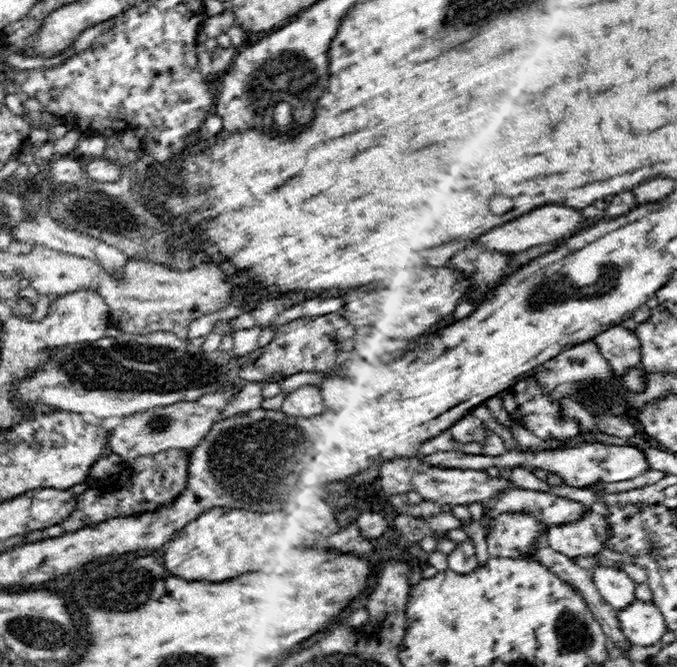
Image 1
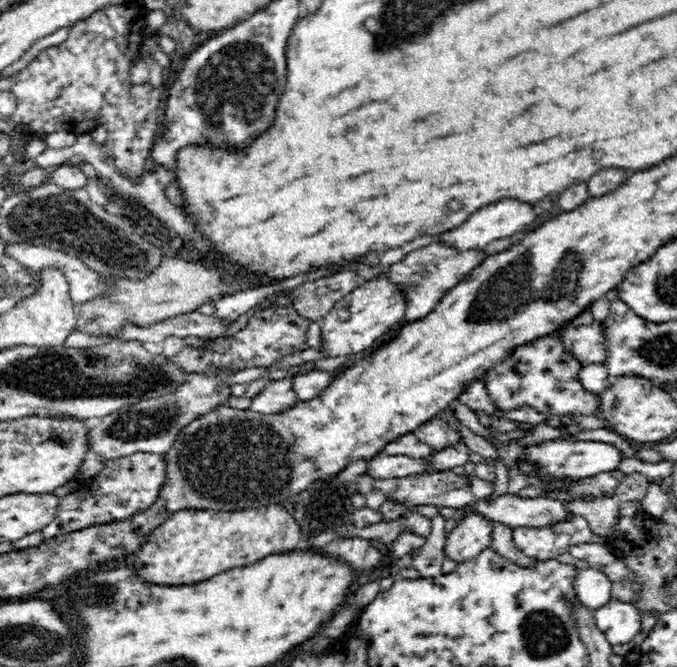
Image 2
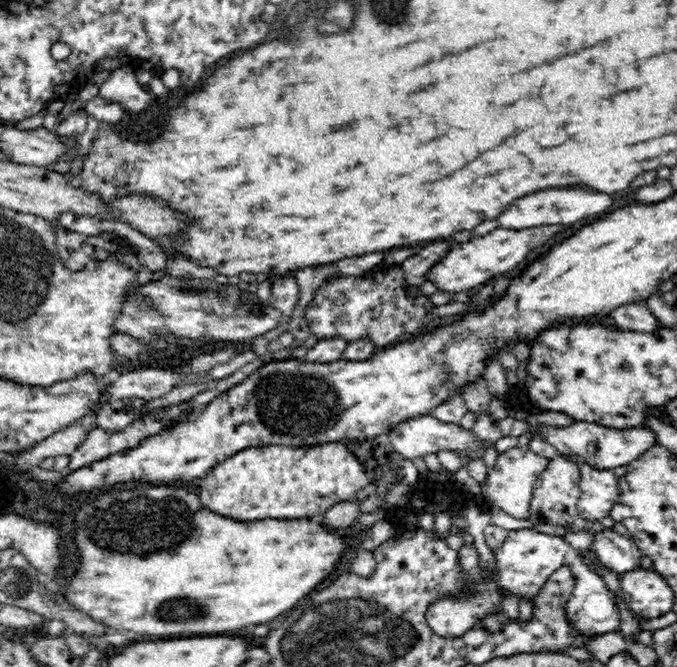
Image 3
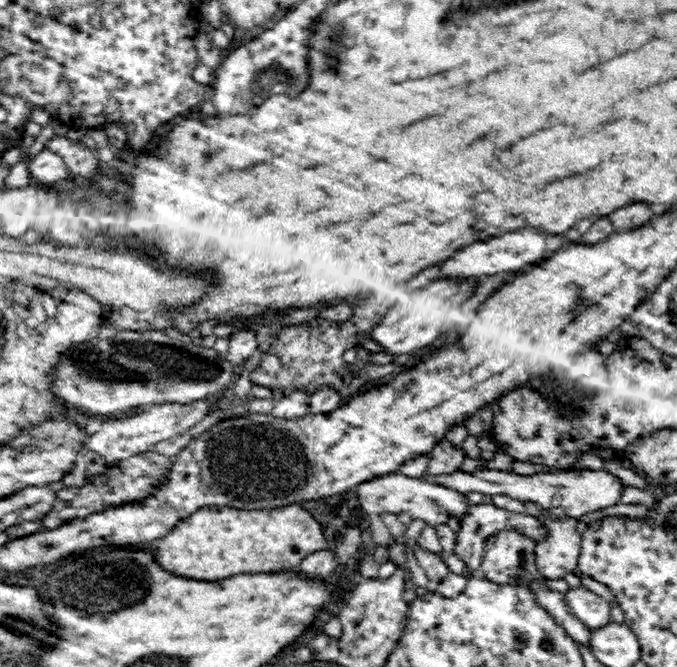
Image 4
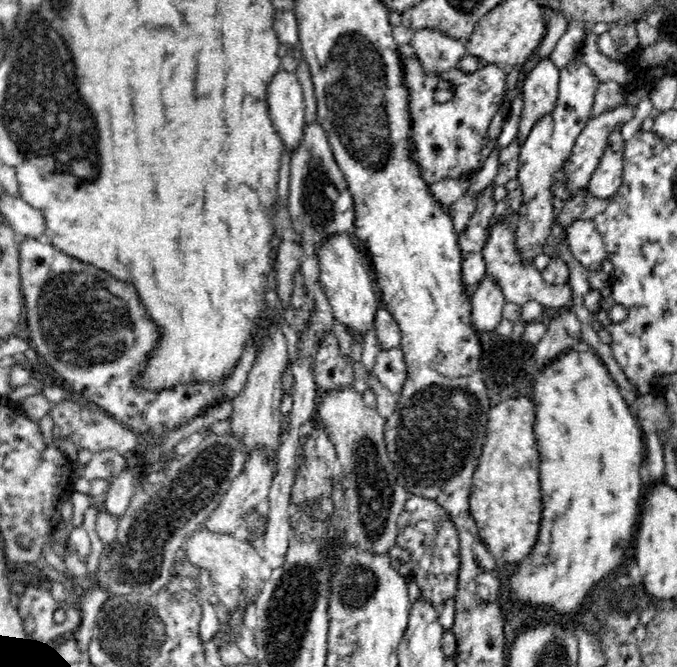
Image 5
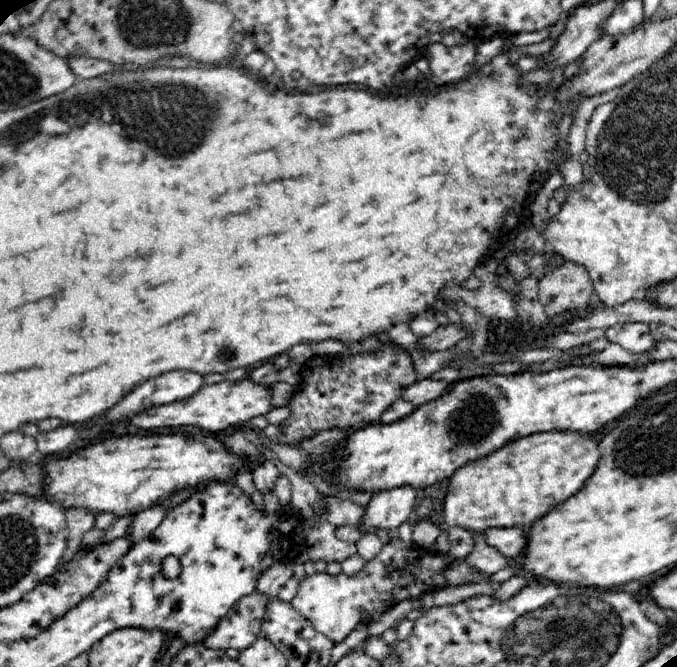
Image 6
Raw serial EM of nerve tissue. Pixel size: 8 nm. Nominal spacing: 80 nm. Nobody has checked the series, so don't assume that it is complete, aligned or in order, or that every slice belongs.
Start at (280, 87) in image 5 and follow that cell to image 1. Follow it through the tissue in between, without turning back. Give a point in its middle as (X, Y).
(551, 223)

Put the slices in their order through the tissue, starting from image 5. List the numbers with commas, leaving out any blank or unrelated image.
5, 2, 1, 4, 3, 6

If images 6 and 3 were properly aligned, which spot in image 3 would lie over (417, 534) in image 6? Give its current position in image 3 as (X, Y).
(401, 471)

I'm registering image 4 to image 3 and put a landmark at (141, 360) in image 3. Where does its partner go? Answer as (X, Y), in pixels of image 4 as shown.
(99, 422)

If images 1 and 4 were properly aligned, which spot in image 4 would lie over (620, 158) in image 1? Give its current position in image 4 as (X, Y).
(600, 179)

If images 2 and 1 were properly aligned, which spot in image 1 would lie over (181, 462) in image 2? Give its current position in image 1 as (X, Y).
(212, 460)

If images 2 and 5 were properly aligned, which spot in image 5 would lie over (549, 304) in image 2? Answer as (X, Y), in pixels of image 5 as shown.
(385, 86)

